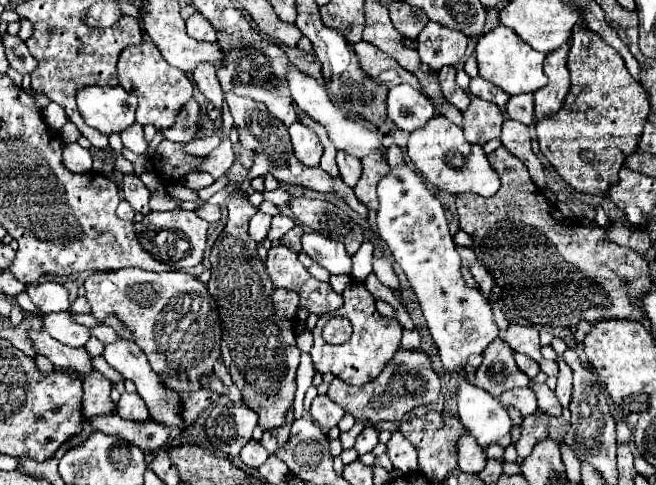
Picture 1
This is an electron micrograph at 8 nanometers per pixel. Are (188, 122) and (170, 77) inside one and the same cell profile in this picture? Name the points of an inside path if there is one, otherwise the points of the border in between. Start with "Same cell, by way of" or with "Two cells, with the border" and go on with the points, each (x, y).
Two cells, with the border (161, 131), (174, 126), (181, 109), (193, 99)

